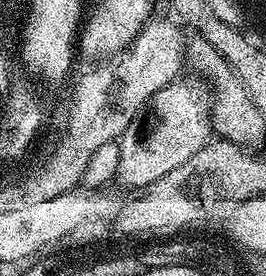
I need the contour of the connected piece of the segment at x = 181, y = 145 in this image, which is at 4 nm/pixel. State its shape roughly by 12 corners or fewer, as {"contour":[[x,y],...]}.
{"contour":[[205,81],[162,86],[118,139],[116,172],[143,190],[209,143]]}

